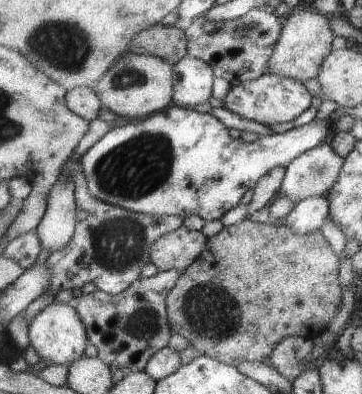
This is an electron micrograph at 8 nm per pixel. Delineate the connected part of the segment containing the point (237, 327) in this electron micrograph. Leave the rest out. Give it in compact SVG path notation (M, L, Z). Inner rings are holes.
M250 218L233 226L225 226L221 232L210 238L203 255L184 271L179 284L172 290L169 297L171 326L174 329L174 333L179 333L192 341L192 348L195 350L196 355L212 356L230 366L235 366L242 361L262 361L268 356L272 357L275 349L279 347L279 343L282 343L287 337L302 336L316 339L318 335L330 328L332 320L338 315L345 300L345 287L341 280L342 262L341 254L332 249L330 241L326 239L326 235L322 230L301 236L295 234L287 225L279 226L276 221L268 221L263 224L254 222Z

